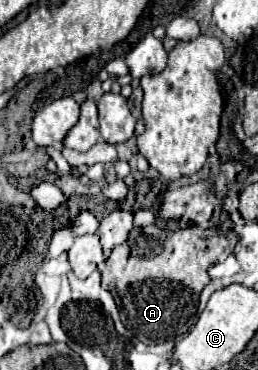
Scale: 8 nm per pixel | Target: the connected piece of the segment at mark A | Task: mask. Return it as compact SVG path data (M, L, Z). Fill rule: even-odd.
M157 225L135 227L129 239L111 251L101 285L115 295L123 325L141 343L165 343L195 325L199 293L209 283L207 269L224 262L238 240L233 229L219 229L216 225L206 229L193 225L171 233Z

